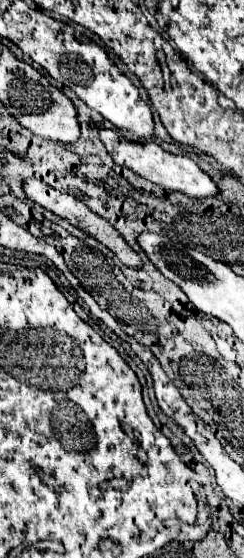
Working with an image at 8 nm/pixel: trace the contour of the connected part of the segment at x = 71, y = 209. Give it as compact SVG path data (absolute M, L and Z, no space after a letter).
M26 179L26 183L24 183L24 193L26 193L26 197L28 199L32 199L32 201L36 201L38 205L42 205L44 209L48 209L48 211L52 211L52 213L56 213L56 215L60 215L60 217L64 217L64 219L68 219L74 227L78 227L78 229L82 229L82 231L86 231L88 235L92 235L94 239L98 239L100 243L104 243L108 249L112 249L112 253L124 263L124 265L128 265L128 267L136 267L136 269L140 269L142 267L142 259L138 257L138 253L126 243L126 239L114 229L114 225L112 223L108 223L108 219L104 219L104 217L100 217L98 213L94 213L92 209L88 209L82 201L78 201L78 199L74 199L72 195L68 195L68 193L62 193L62 191L56 191L56 189L52 189L52 187L48 187L46 183L42 183L42 181L36 181L36 179Z

